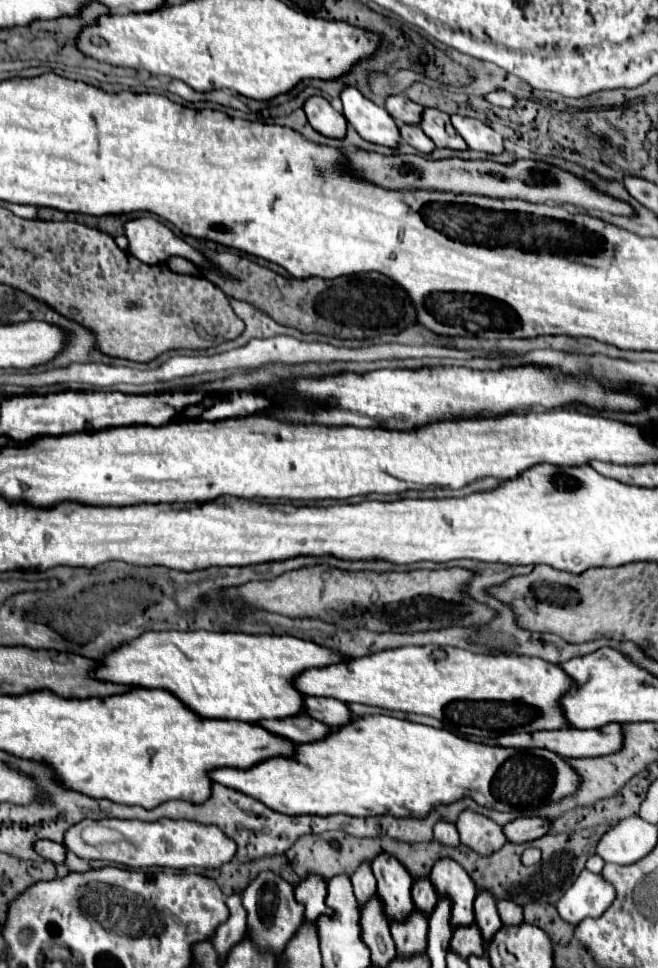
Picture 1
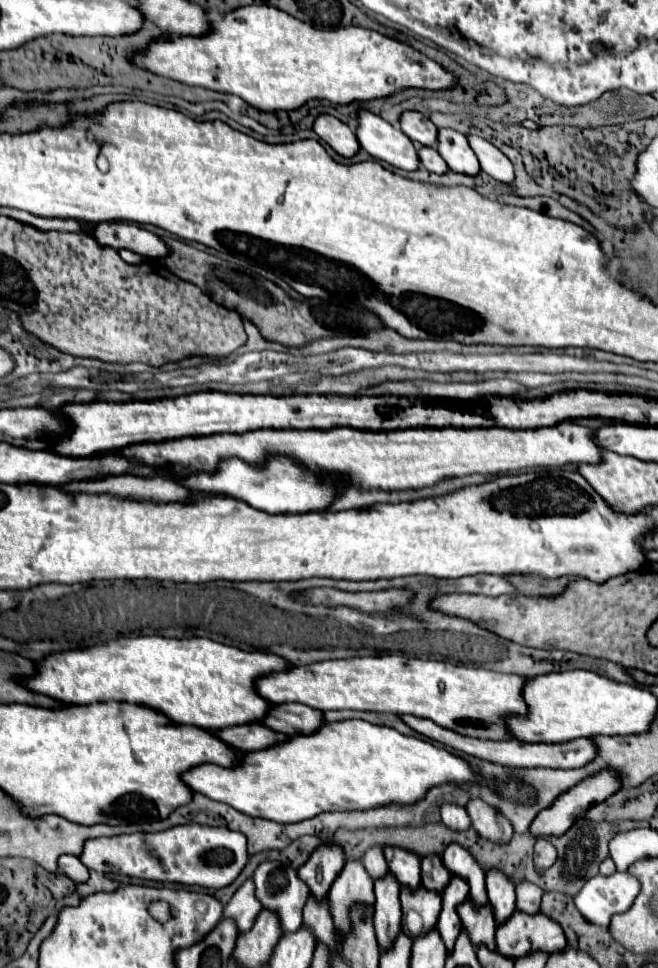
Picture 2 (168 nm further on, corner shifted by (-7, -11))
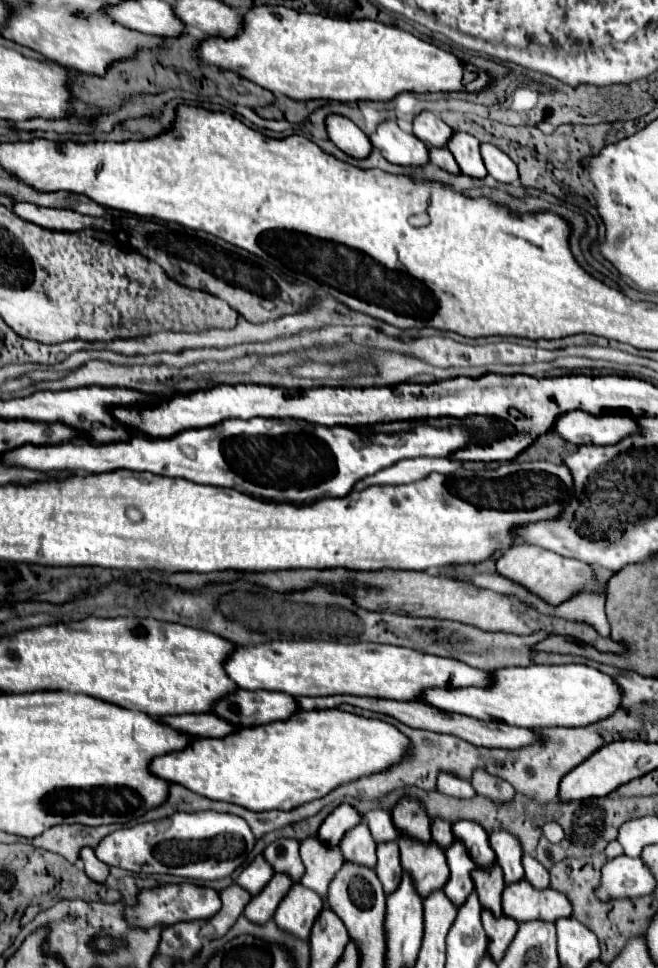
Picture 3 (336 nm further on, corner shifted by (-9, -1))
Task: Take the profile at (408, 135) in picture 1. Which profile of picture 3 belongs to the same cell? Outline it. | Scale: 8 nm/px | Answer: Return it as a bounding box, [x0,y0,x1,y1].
[429,148,461,174]

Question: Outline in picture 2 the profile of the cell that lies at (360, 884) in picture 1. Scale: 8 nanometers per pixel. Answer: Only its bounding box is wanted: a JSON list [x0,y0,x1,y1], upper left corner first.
[363,848,389,880]

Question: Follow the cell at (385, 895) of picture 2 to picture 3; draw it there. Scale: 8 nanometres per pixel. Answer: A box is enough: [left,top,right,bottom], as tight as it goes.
[377,842,401,894]

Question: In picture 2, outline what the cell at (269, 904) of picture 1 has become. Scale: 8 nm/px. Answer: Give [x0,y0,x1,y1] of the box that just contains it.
[253,862,309,934]

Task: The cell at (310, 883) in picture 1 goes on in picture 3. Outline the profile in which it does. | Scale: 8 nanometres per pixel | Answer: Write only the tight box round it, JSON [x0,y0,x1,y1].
[317,804,363,844]

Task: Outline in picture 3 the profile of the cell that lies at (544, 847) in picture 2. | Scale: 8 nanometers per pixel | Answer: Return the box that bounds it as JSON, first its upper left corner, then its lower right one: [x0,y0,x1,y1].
[543,822,565,842]

